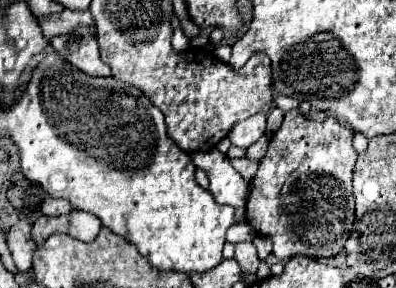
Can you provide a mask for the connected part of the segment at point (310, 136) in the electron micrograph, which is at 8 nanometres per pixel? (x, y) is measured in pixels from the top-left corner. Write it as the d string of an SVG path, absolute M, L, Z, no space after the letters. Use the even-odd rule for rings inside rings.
M298 109L284 115L282 127L270 139L268 153L258 161L258 171L250 185L246 203L246 221L254 233L272 239L274 255L278 259L290 259L294 255L306 257L334 257L342 251L350 227L354 223L354 197L352 197L352 169L358 153L352 147L354 131L350 125L342 125L334 117L326 121L304 119Z

